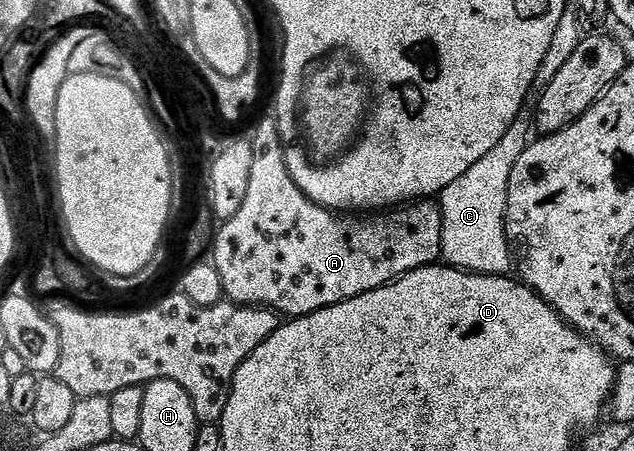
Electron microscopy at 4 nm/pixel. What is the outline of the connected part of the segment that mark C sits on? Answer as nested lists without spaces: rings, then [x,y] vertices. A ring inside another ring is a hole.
[[[523,108],[516,120],[504,132],[500,144],[476,160],[460,180],[452,180],[440,195],[442,207],[442,256],[441,261],[469,274],[509,275],[512,270],[512,243],[506,234],[506,209],[508,208],[508,184],[512,180],[512,168],[525,152],[532,138],[532,114]]]

